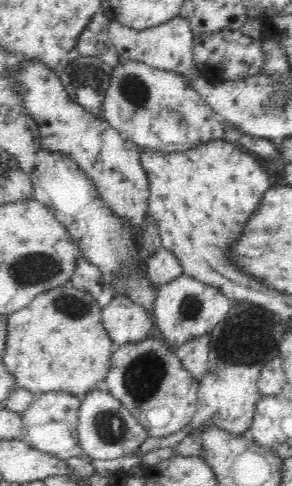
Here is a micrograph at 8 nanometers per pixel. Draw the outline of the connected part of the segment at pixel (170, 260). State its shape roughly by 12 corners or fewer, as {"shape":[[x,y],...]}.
{"shape":[[163,247],[145,257],[145,275],[158,290],[183,274]]}

